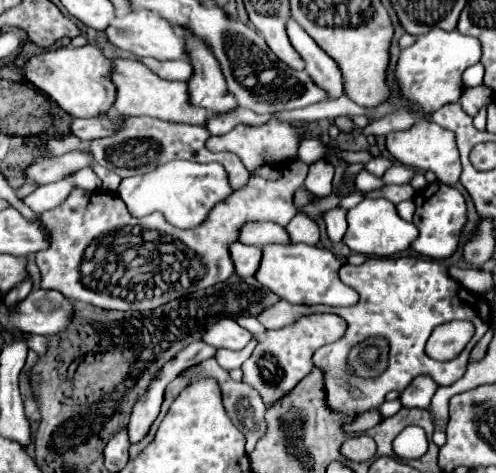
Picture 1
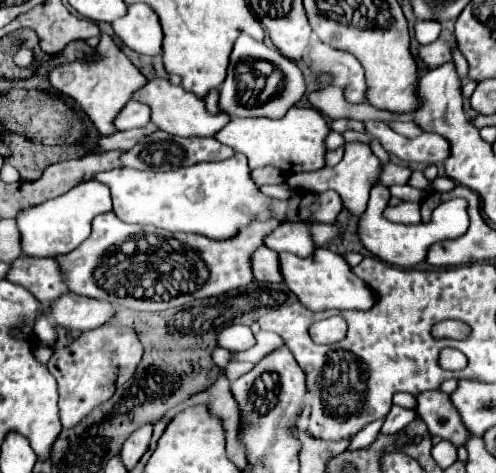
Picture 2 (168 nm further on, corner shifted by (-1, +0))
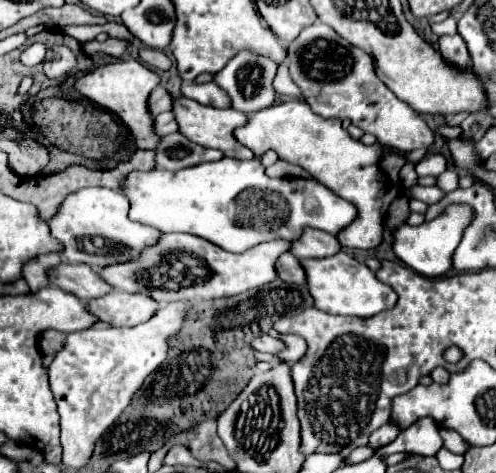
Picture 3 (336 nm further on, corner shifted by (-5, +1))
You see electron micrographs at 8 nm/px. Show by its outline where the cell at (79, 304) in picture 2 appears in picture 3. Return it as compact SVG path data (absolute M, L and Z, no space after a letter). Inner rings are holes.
M113 290L105 296L87 300L87 310L109 326L137 326L157 310L157 302L149 300L149 296L127 294L121 290Z

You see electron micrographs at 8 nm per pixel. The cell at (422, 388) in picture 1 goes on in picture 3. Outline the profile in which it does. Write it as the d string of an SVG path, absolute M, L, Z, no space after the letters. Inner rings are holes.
M387 422L385 426L381 426L379 430L375 430L375 432L371 434L371 438L369 438L369 446L373 446L373 448L377 448L377 446L385 446L385 444L393 442L393 440L399 436L399 432L401 432L401 428L399 428L397 424Z

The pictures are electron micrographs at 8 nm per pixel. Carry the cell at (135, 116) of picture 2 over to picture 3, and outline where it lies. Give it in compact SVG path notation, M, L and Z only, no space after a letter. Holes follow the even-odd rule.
M157 86L149 96L149 114L157 116L161 112L171 110L171 102L173 102L173 96L167 90L163 90L161 86Z

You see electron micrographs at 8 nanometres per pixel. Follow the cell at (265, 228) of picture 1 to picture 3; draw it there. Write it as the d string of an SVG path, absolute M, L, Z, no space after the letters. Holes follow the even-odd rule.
M305 228L301 238L293 240L289 248L289 252L297 256L299 260L301 258L327 258L327 256L337 254L339 250L341 246L333 234L327 234L315 228Z

